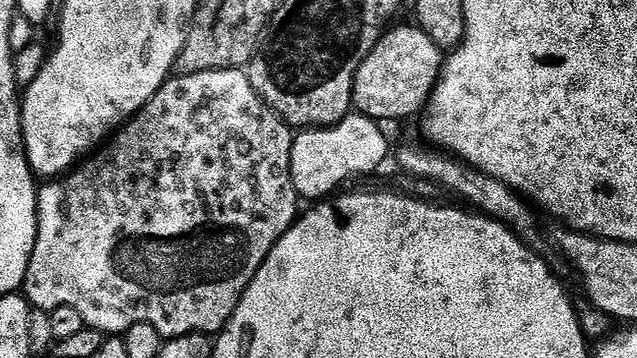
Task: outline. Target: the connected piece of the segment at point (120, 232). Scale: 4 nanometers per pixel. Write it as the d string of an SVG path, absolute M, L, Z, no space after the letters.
M222 69L221 71L205 71L197 75L185 75L184 77L175 75L163 84L157 91L157 95L153 95L153 99L149 99L149 103L145 103L145 107L141 107L141 111L136 113L126 125L122 126L100 148L98 151L92 152L78 167L70 170L66 175L51 179L46 182L47 185L38 190L39 195L39 226L37 227L37 237L33 253L29 259L29 269L25 271L25 279L23 280L22 296L27 298L28 305L32 310L41 313L50 313L57 307L73 307L73 311L81 314L84 326L88 329L99 329L104 335L122 335L126 329L133 327L133 323L149 323L153 327L157 327L157 331L165 339L172 337L180 337L181 335L189 335L190 333L205 333L208 335L218 334L219 330L224 329L227 320L233 315L233 311L237 307L239 298L243 296L247 290L247 284L255 278L255 272L263 265L264 259L269 255L269 251L273 248L281 238L286 235L287 230L295 224L300 216L301 198L294 189L293 179L290 178L290 151L293 138L292 126L281 120L279 116L271 110L267 104L257 95L257 91L253 91L253 83L249 83L246 72L243 69Z

